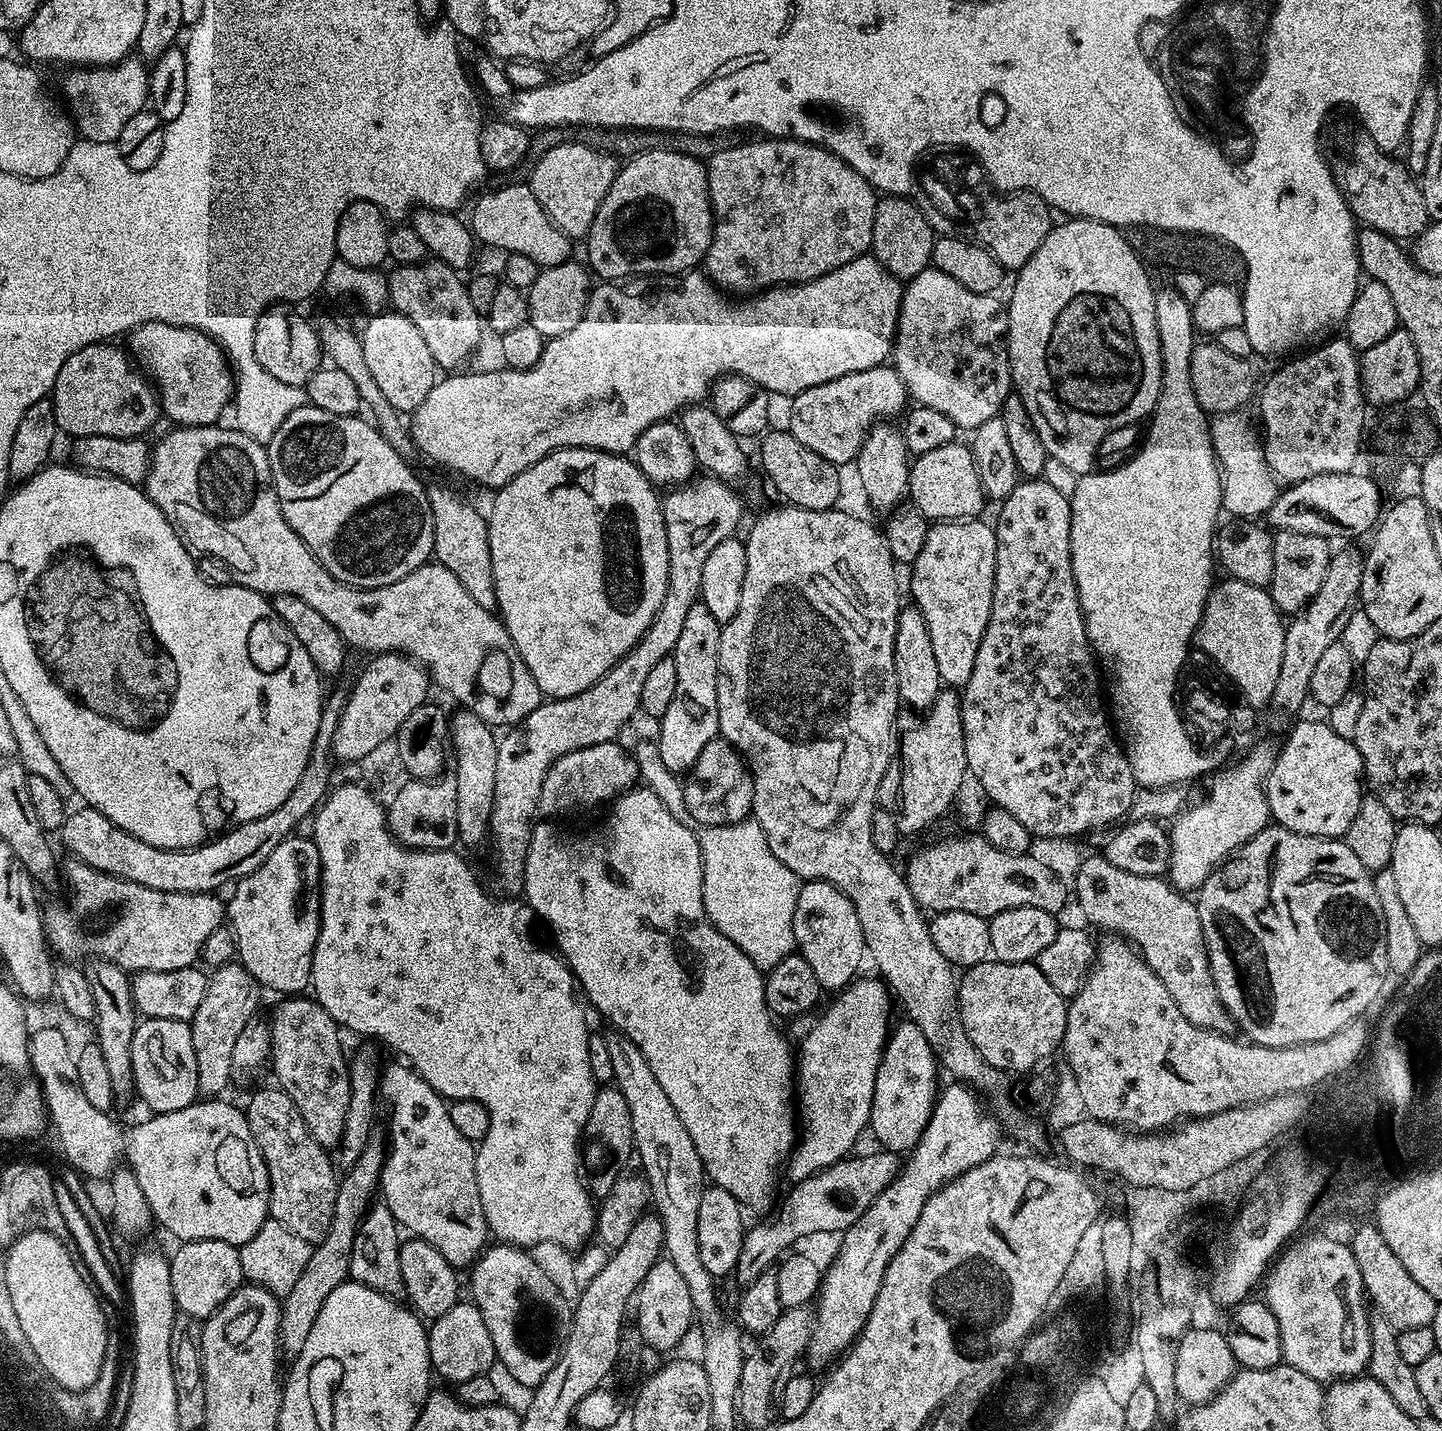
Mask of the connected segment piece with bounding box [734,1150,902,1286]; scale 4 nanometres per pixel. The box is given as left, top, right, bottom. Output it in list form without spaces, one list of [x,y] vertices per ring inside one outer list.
[[[875,1150],[869,1156],[849,1155],[834,1166],[815,1172],[810,1178],[795,1181],[791,1185],[792,1193],[780,1208],[780,1213],[773,1220],[764,1220],[747,1229],[742,1242],[742,1254],[736,1263],[734,1280],[740,1286],[747,1286],[758,1278],[758,1274],[769,1271],[789,1251],[791,1244],[812,1236],[815,1232],[836,1232],[843,1234],[847,1228],[854,1226],[862,1214],[894,1182],[900,1173],[902,1160],[895,1152]]]

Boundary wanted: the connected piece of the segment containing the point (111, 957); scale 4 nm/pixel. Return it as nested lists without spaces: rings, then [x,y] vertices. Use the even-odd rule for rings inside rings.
[[[75,858],[69,859],[69,864],[62,868],[62,880],[68,883],[68,897],[65,898],[61,904],[52,904],[43,909],[42,915],[44,917],[44,935],[50,945],[51,951],[55,953],[61,961],[64,962],[81,962],[80,960],[91,961],[95,958],[100,962],[107,962],[110,964],[117,964],[122,971],[129,974],[138,972],[165,972],[166,970],[182,970],[183,968],[193,967],[200,960],[200,951],[206,942],[206,938],[210,938],[210,934],[214,934],[214,930],[218,930],[226,920],[226,904],[219,895],[211,892],[199,892],[198,894],[186,894],[185,892],[163,892],[162,890],[154,890],[142,886],[138,882],[130,882],[123,880],[117,876],[111,876],[105,872],[99,872],[89,866],[83,864],[81,860]]]

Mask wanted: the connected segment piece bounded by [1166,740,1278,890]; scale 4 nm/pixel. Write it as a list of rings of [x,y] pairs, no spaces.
[[[1264,740],[1261,744],[1256,744],[1248,752],[1245,760],[1237,762],[1233,768],[1219,771],[1211,777],[1212,789],[1208,792],[1205,800],[1200,800],[1196,805],[1185,807],[1180,815],[1175,817],[1170,824],[1170,858],[1168,859],[1167,879],[1173,888],[1177,890],[1199,889],[1200,885],[1214,869],[1223,864],[1229,856],[1235,853],[1237,848],[1250,838],[1254,838],[1254,834],[1258,834],[1263,828],[1269,827],[1270,813],[1268,811],[1268,793],[1266,785],[1268,783],[1268,775],[1276,761],[1277,745],[1271,744],[1270,741]]]

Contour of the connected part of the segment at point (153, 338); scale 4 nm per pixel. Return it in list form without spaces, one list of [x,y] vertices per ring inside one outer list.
[[[150,322],[149,324],[143,324],[141,328],[135,329],[131,333],[130,339],[132,339],[132,348],[130,352],[133,357],[138,361],[139,367],[143,369],[145,373],[154,381],[155,387],[158,389],[158,399],[163,415],[169,416],[173,421],[171,422],[176,426],[212,426],[217,423],[216,420],[224,412],[224,407],[229,407],[230,397],[234,392],[234,372],[229,365],[227,355],[223,348],[220,347],[216,341],[211,340],[206,334],[202,334],[197,328],[183,328],[182,326],[170,326],[166,322]]]

